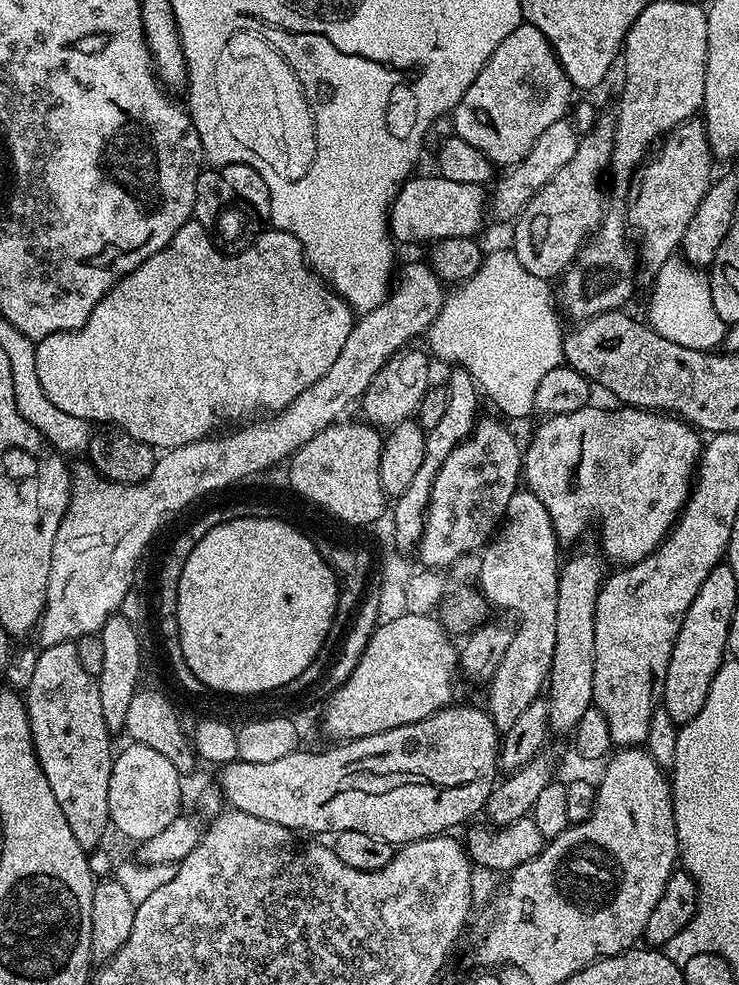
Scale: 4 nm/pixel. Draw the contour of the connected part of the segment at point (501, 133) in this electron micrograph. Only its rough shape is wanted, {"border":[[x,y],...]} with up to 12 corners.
{"border":[[522,22],[450,117],[493,165],[569,115],[570,78]]}

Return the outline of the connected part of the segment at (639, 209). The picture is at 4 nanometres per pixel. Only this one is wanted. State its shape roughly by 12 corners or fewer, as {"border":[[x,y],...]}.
{"border":[[703,119],[636,169],[626,224],[643,271],[677,255],[714,179]]}

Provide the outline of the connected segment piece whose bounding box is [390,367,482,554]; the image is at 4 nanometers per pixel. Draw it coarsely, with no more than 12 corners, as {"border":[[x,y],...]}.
{"border":[[464,368],[446,381],[443,417],[426,454],[390,508],[397,546],[411,553],[424,528],[434,478],[470,436],[482,401]]}

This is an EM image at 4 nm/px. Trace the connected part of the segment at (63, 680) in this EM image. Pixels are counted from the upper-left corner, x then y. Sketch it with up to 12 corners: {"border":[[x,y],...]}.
{"border":[[75,643],[40,648],[36,757],[78,846],[110,832],[114,738]]}

